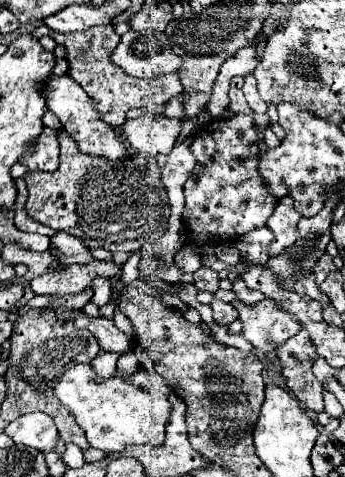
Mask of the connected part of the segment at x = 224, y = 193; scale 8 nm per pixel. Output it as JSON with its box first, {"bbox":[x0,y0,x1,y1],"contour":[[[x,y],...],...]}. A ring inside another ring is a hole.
{"bbox":[183,114,279,242],"contour":[[[235,114],[207,122],[201,130],[197,130],[191,142],[191,152],[197,164],[183,186],[185,230],[195,240],[209,242],[237,240],[253,228],[265,226],[279,200],[267,192],[267,186],[259,176],[259,144],[253,116]]]}

